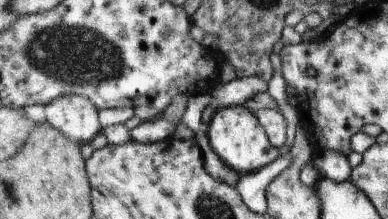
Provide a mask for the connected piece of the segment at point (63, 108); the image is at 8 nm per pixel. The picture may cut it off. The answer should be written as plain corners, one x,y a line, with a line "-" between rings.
64,94
44,108
47,123
80,145
103,133
98,108
83,95

